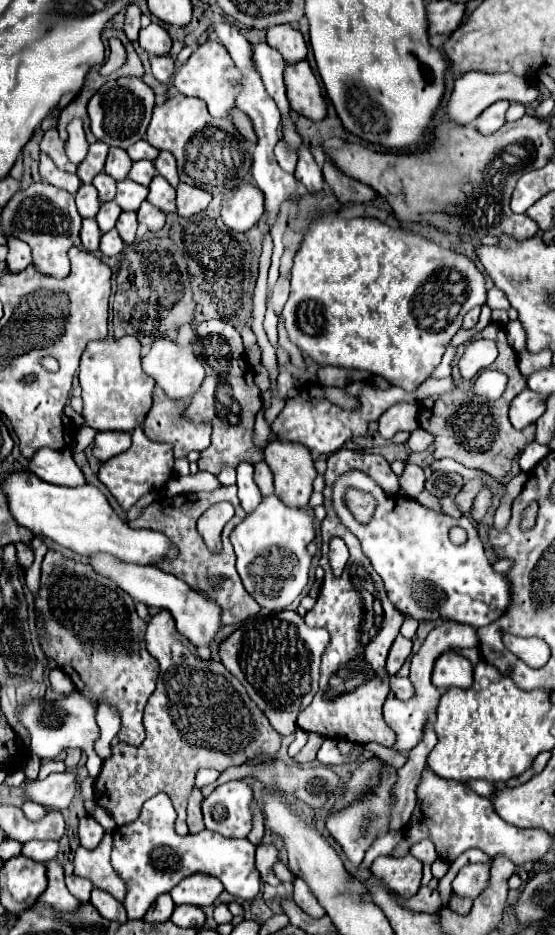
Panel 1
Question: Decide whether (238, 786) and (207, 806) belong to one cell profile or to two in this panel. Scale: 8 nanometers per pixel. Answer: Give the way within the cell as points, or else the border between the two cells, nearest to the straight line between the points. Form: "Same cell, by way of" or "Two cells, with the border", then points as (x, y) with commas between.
Same cell, by way of (229, 797), (212, 801)

